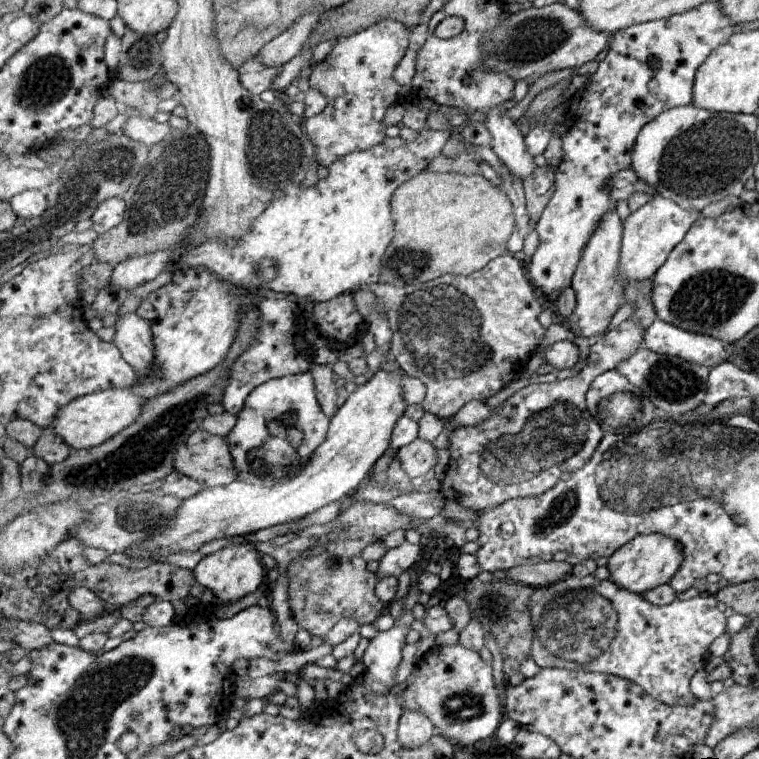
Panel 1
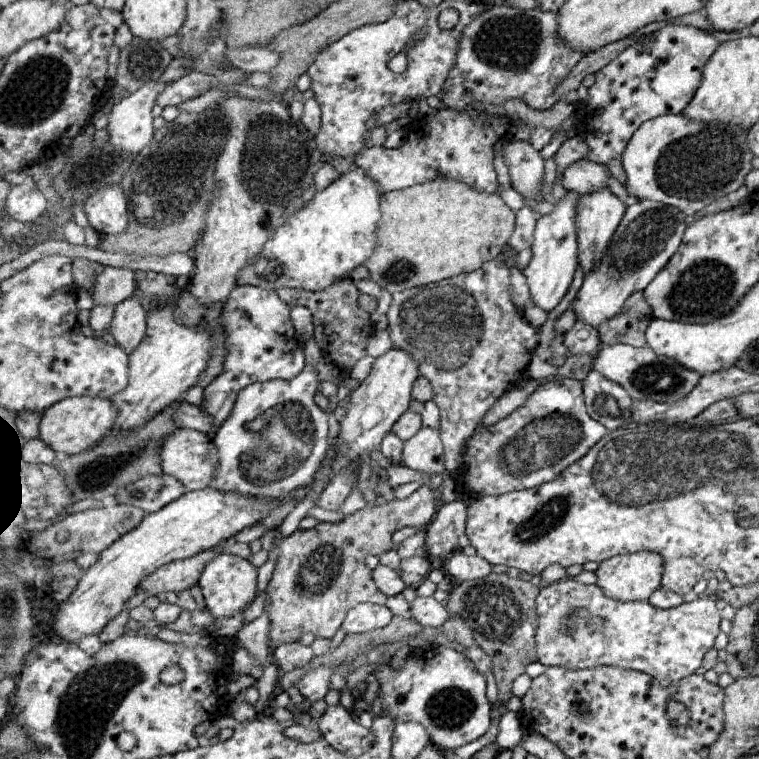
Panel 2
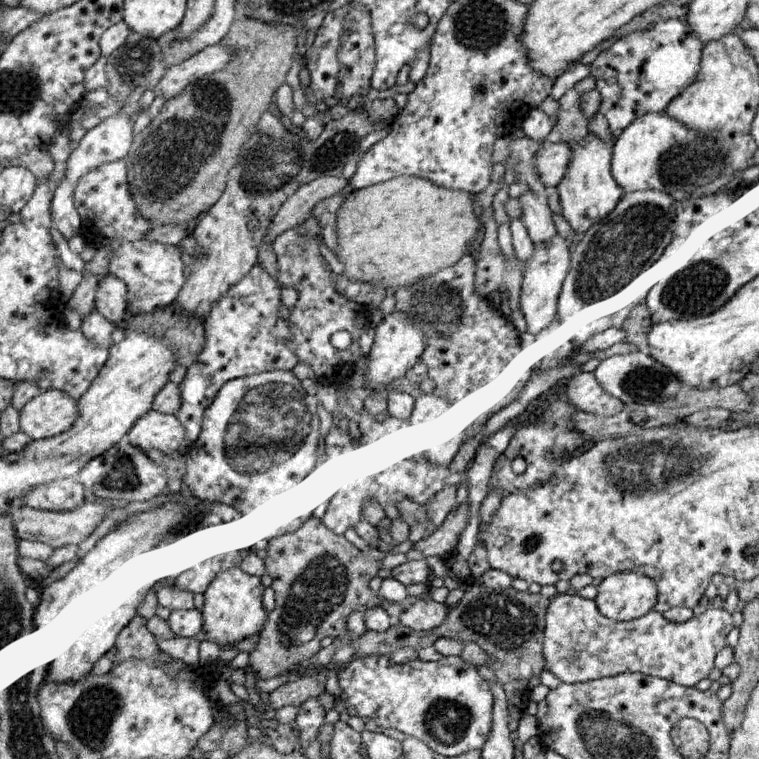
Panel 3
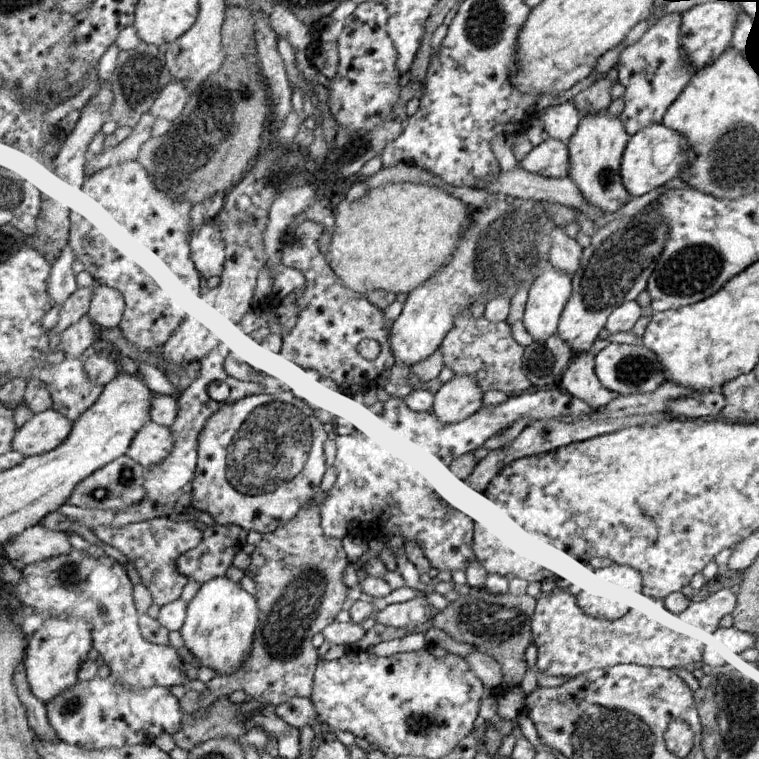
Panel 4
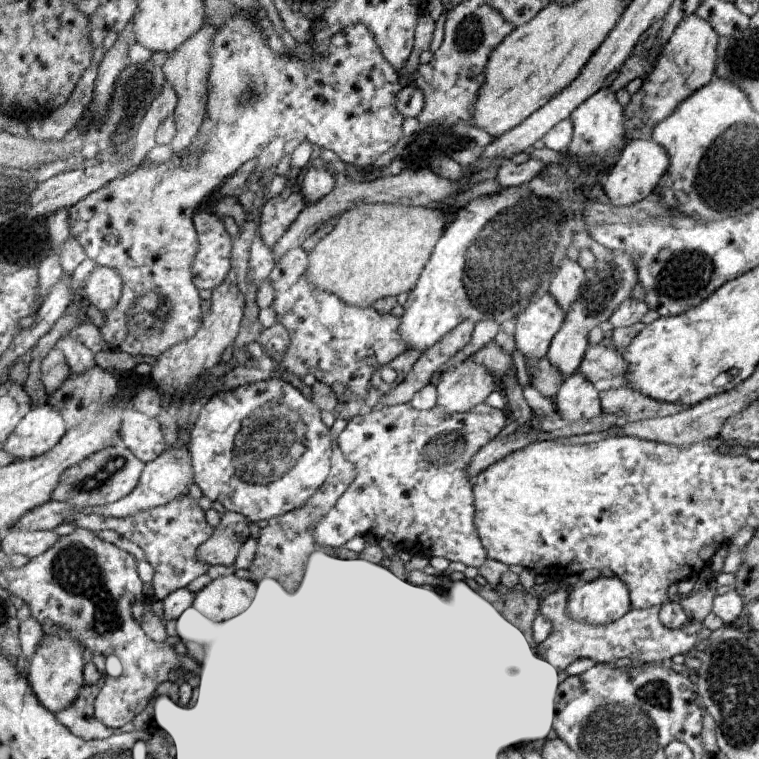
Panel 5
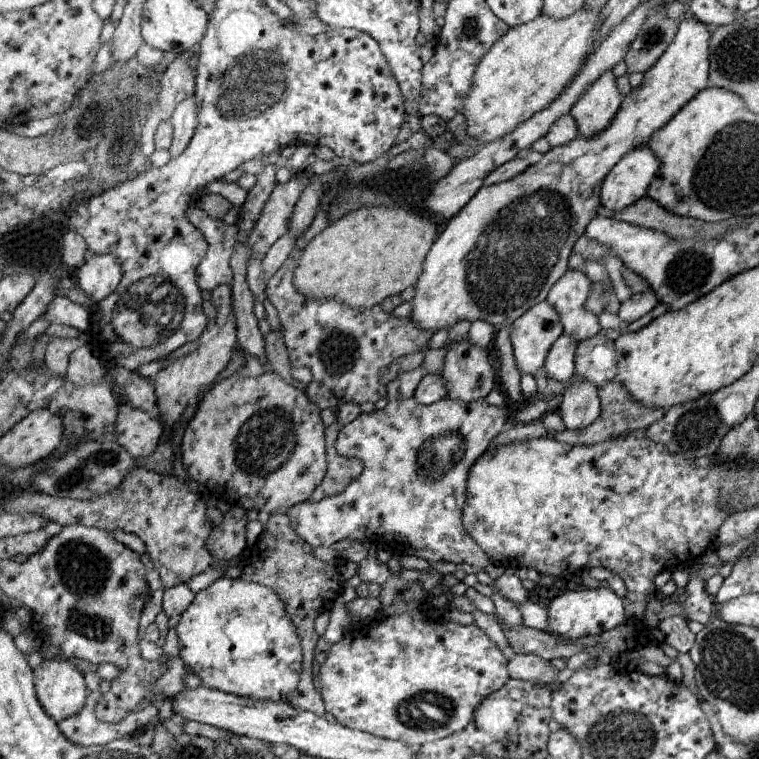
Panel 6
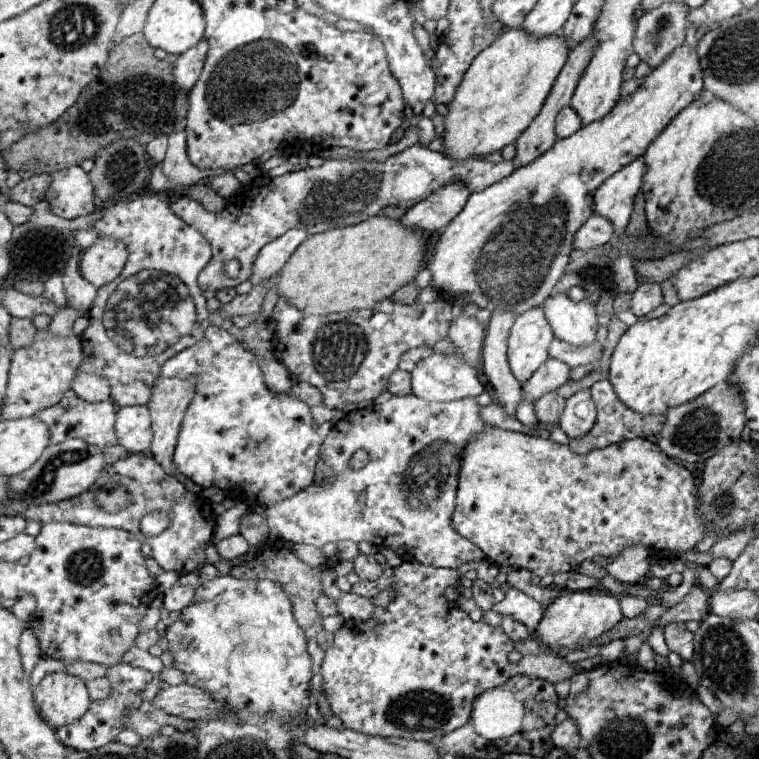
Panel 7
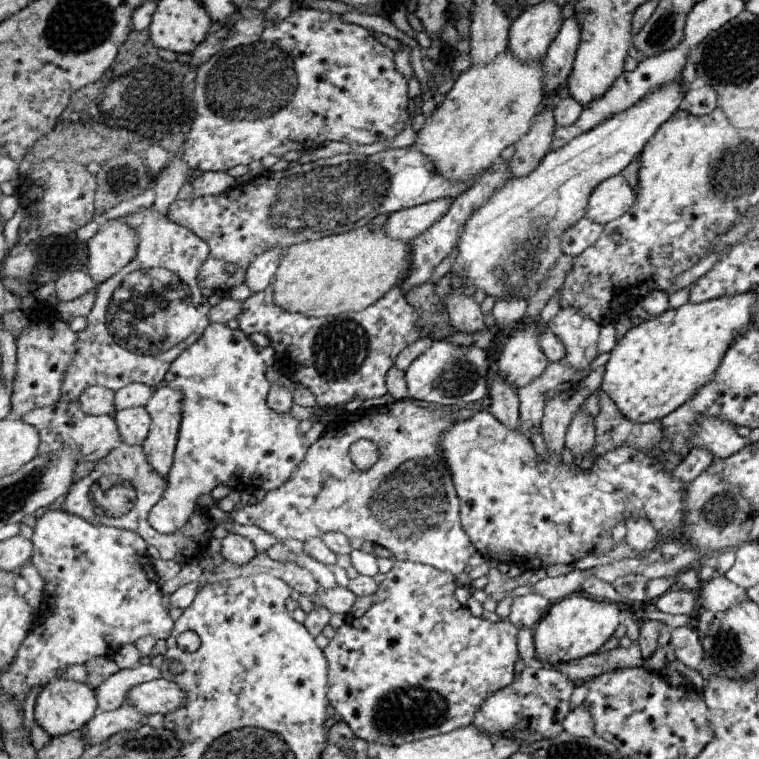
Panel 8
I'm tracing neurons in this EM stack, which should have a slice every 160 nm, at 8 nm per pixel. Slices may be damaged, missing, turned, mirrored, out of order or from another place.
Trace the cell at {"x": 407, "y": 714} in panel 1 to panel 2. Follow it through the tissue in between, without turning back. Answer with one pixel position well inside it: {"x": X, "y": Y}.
{"x": 410, "y": 740}

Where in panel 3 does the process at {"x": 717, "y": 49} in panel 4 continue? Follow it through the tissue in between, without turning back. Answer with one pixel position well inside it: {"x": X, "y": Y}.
{"x": 717, "y": 11}

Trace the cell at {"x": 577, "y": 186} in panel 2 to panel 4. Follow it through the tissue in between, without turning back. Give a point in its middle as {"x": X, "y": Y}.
{"x": 551, "y": 159}

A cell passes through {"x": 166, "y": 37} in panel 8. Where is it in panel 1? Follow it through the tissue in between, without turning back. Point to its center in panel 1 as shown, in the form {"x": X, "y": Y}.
{"x": 148, "y": 1}

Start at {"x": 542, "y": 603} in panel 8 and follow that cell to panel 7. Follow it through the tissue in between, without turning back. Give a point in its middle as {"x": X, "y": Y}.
{"x": 521, "y": 606}

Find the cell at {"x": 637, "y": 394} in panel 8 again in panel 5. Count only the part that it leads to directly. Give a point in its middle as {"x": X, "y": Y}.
{"x": 676, "y": 360}

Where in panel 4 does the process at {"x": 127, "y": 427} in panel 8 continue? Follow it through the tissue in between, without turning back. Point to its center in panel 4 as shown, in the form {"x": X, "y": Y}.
{"x": 152, "y": 445}

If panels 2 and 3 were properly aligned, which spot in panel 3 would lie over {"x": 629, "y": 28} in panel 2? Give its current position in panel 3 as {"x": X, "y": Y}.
{"x": 622, "y": 17}

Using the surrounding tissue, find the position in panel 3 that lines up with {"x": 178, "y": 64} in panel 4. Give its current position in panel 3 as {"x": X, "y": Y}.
{"x": 169, "y": 62}

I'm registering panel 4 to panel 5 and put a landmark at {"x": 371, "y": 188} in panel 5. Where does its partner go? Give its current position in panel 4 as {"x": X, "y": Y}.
{"x": 377, "y": 179}

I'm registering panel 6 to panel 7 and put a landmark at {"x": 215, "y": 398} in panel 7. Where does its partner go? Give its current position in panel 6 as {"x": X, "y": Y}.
{"x": 215, "y": 398}

